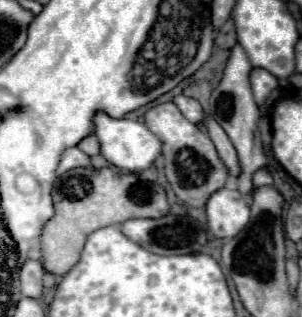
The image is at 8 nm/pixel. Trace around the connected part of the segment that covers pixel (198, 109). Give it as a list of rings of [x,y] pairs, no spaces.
[[[177,95],[177,97],[173,97],[173,103],[179,107],[179,111],[181,111],[191,123],[197,123],[197,125],[203,123],[203,107],[199,105],[199,101],[195,101],[195,99],[191,99],[191,97],[185,97],[185,95]]]

